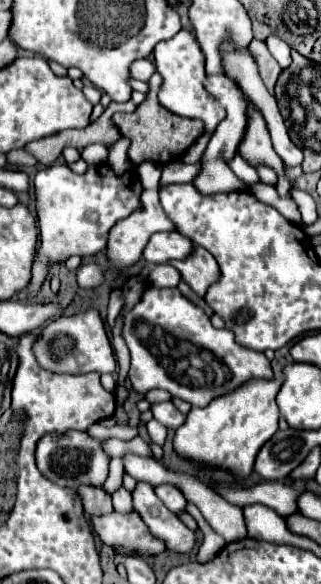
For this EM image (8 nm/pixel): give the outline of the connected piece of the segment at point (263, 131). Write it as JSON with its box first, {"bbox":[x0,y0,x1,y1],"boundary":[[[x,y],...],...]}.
{"bbox":[238,103,290,197],"boundary":[[[252,103],[252,111],[248,111],[248,131],[244,131],[244,139],[240,141],[238,153],[252,165],[266,165],[270,169],[276,171],[278,175],[278,193],[282,197],[288,197],[288,189],[290,189],[290,179],[286,177],[286,169],[282,159],[276,155],[276,151],[272,149],[272,141],[268,135],[268,125],[264,123],[264,117],[258,113],[256,105]]]}

